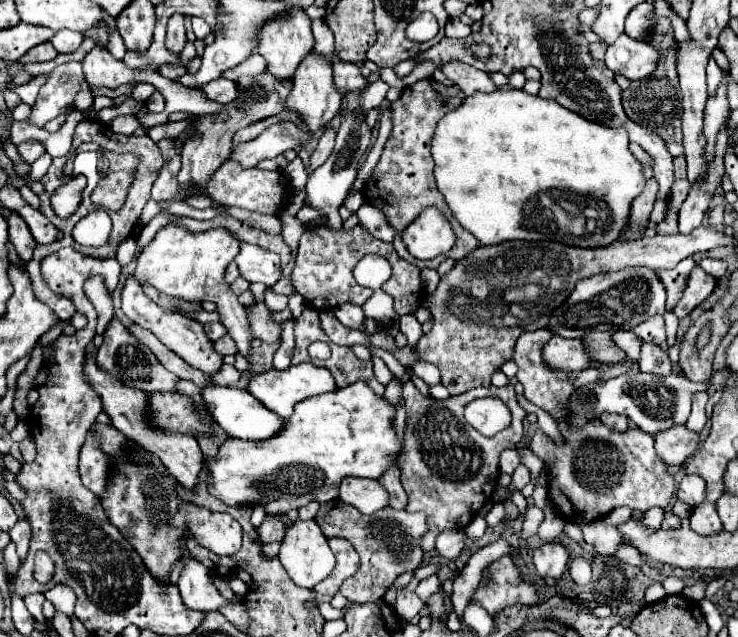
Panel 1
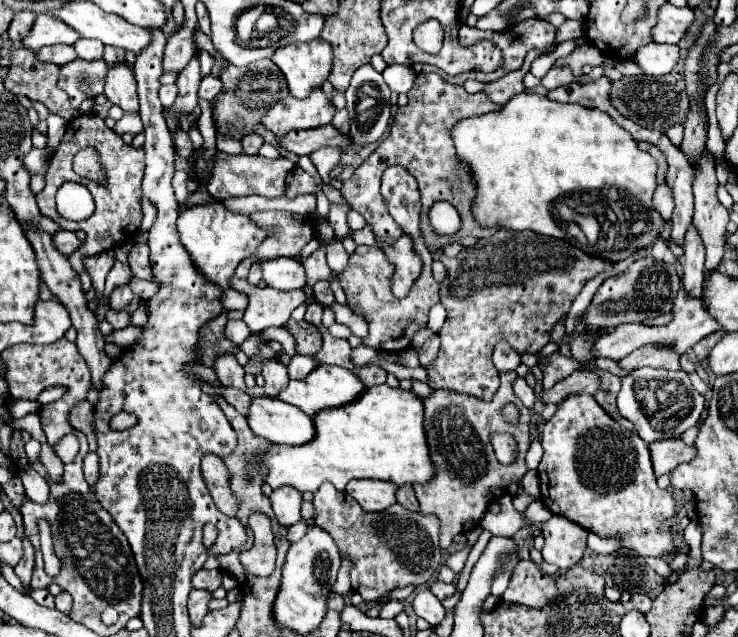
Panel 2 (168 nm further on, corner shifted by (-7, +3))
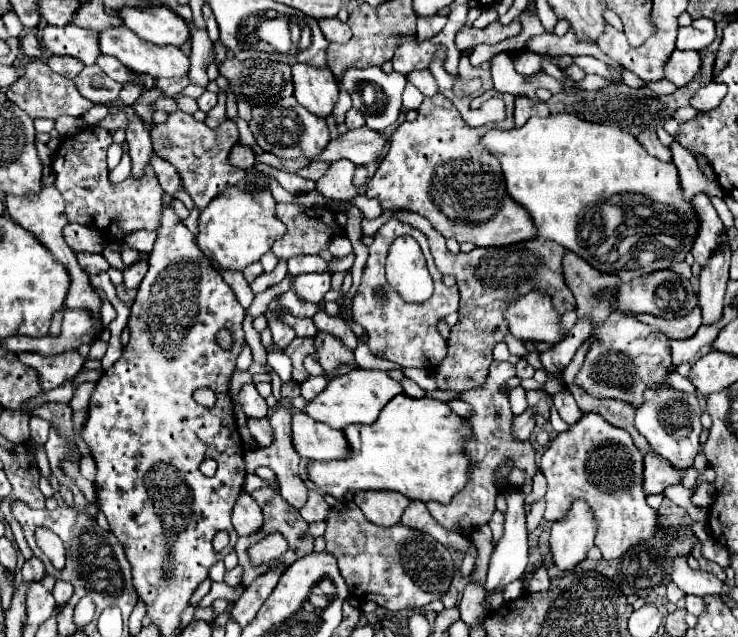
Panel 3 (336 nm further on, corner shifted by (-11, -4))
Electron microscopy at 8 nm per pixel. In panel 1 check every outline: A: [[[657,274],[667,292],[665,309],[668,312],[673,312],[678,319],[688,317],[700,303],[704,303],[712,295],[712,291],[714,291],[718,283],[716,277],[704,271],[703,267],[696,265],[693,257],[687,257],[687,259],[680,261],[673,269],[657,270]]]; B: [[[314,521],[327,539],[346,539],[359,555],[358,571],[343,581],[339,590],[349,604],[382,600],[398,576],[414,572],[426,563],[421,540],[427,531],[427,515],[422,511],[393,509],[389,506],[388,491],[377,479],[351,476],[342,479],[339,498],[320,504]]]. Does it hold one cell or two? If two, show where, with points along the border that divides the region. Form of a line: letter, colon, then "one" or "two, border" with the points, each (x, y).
A: two, border (695, 264), (689, 272), (680, 298), (672, 309), (673, 311)
B: two, border (338, 498), (365, 513), (373, 513), (384, 506), (388, 506)

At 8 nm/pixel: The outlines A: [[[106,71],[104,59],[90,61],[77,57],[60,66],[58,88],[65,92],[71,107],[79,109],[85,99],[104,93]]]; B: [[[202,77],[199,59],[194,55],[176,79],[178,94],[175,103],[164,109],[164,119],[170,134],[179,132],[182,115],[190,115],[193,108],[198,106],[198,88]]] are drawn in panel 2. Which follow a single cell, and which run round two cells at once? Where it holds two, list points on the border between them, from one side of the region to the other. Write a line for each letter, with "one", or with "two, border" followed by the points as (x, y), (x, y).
A: one
B: one

